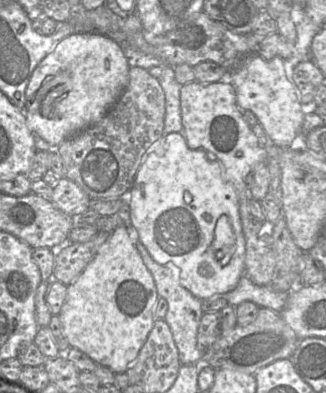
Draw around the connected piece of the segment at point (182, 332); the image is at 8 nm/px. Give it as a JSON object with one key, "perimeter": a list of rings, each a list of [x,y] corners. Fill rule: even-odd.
{"perimeter":[[[140,240],[135,243],[135,246],[145,266],[153,276],[159,297],[164,298],[168,303],[168,310],[163,320],[170,327],[181,364],[195,364],[201,359],[201,353],[197,346],[197,333],[201,317],[204,314],[202,300],[195,297],[180,284],[179,269],[176,266],[169,267],[157,263]]]}

